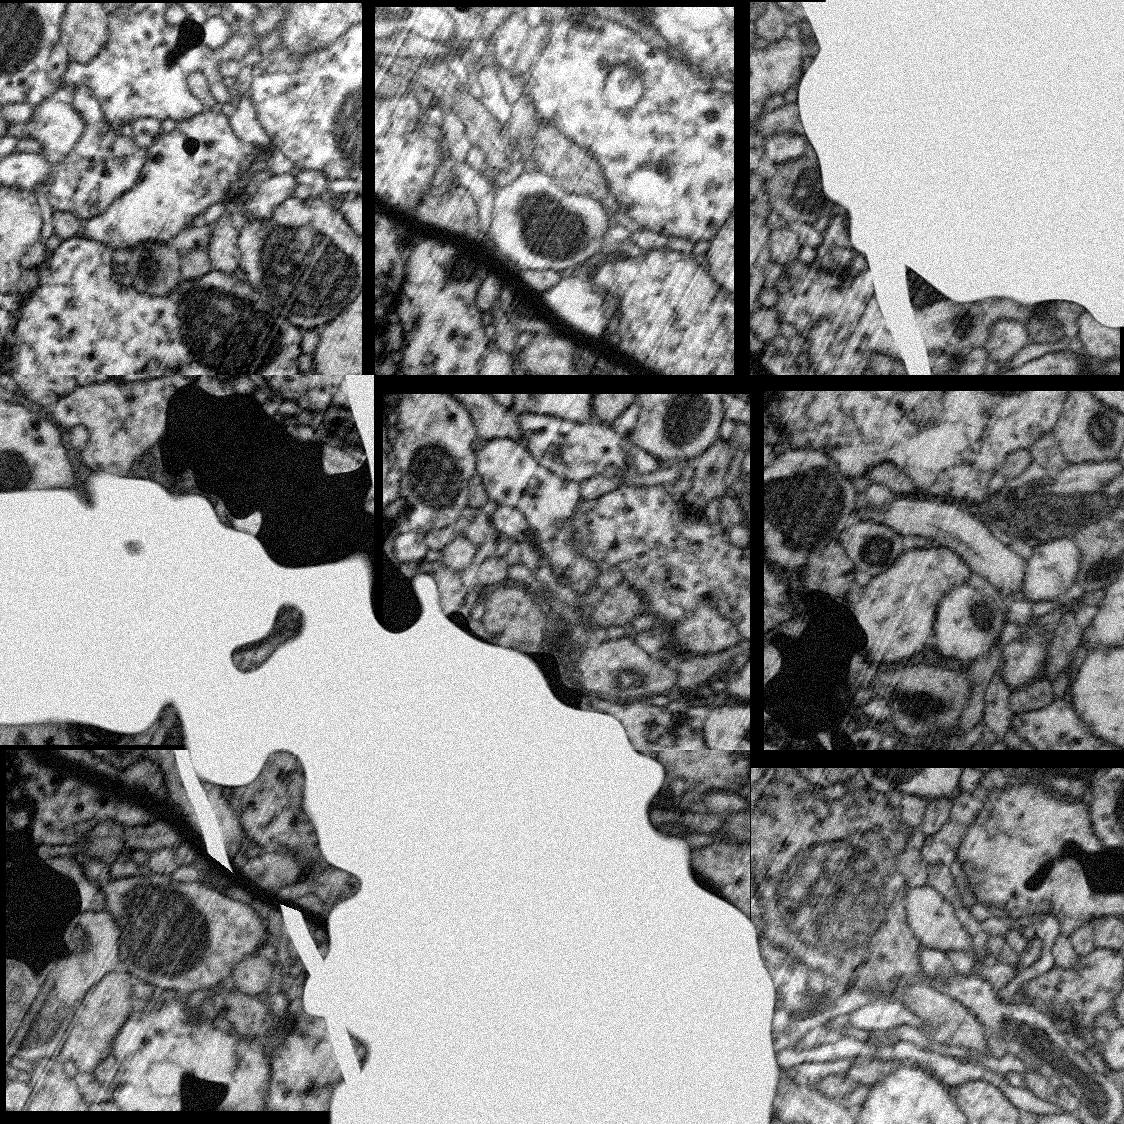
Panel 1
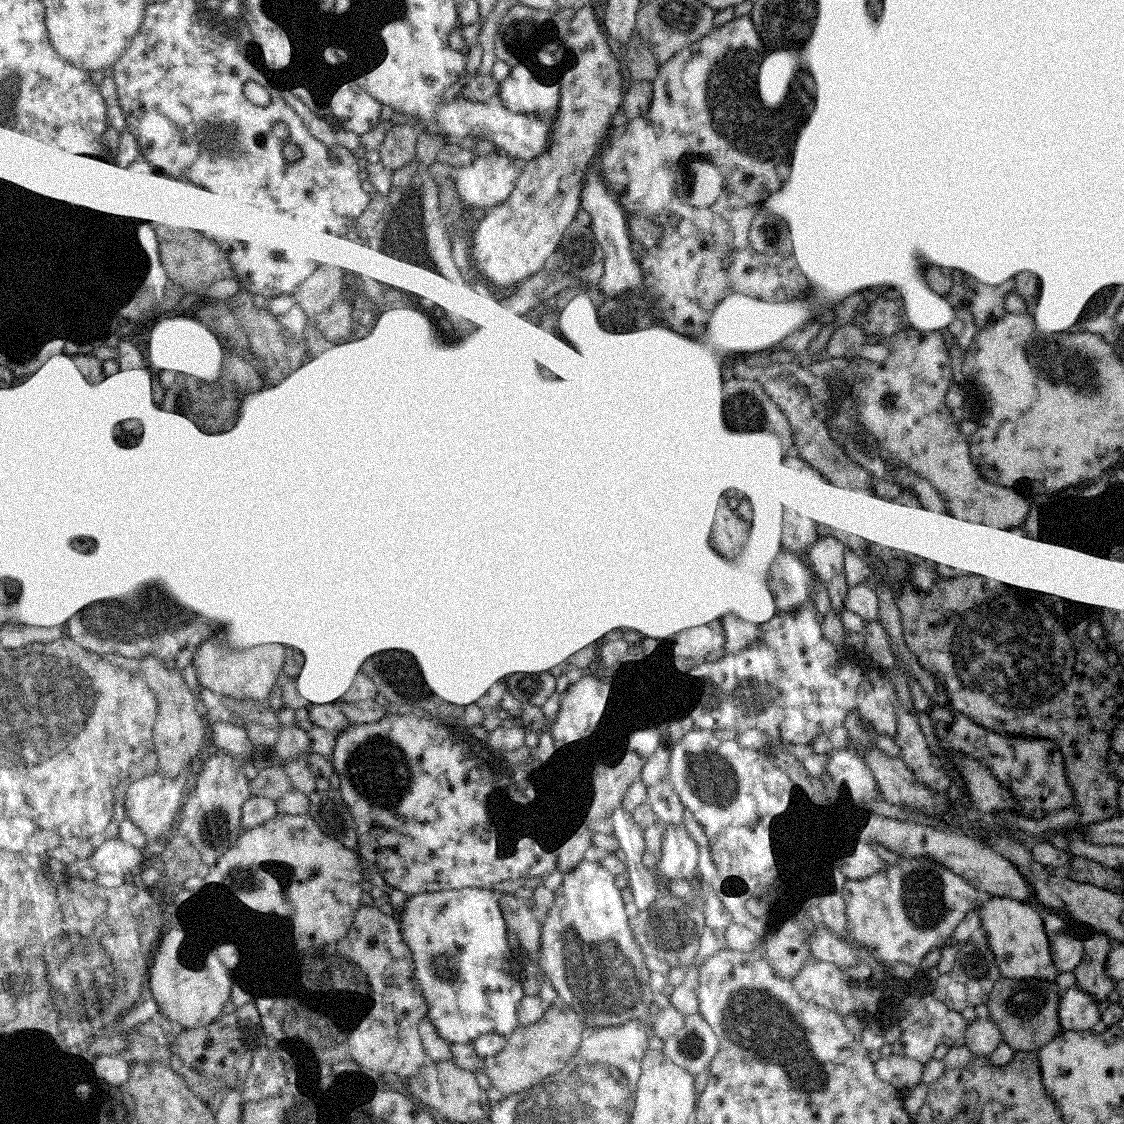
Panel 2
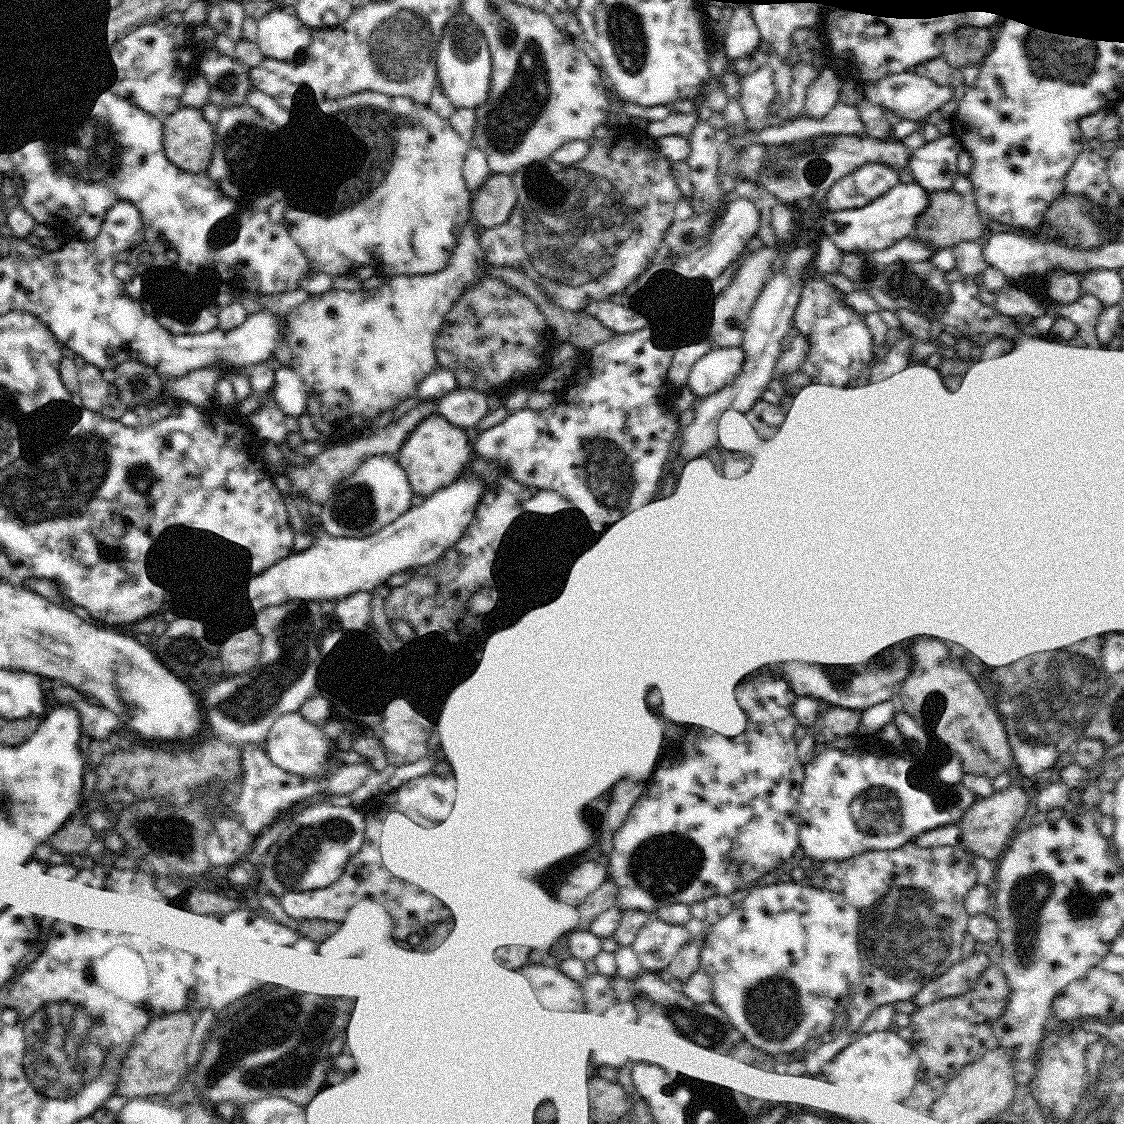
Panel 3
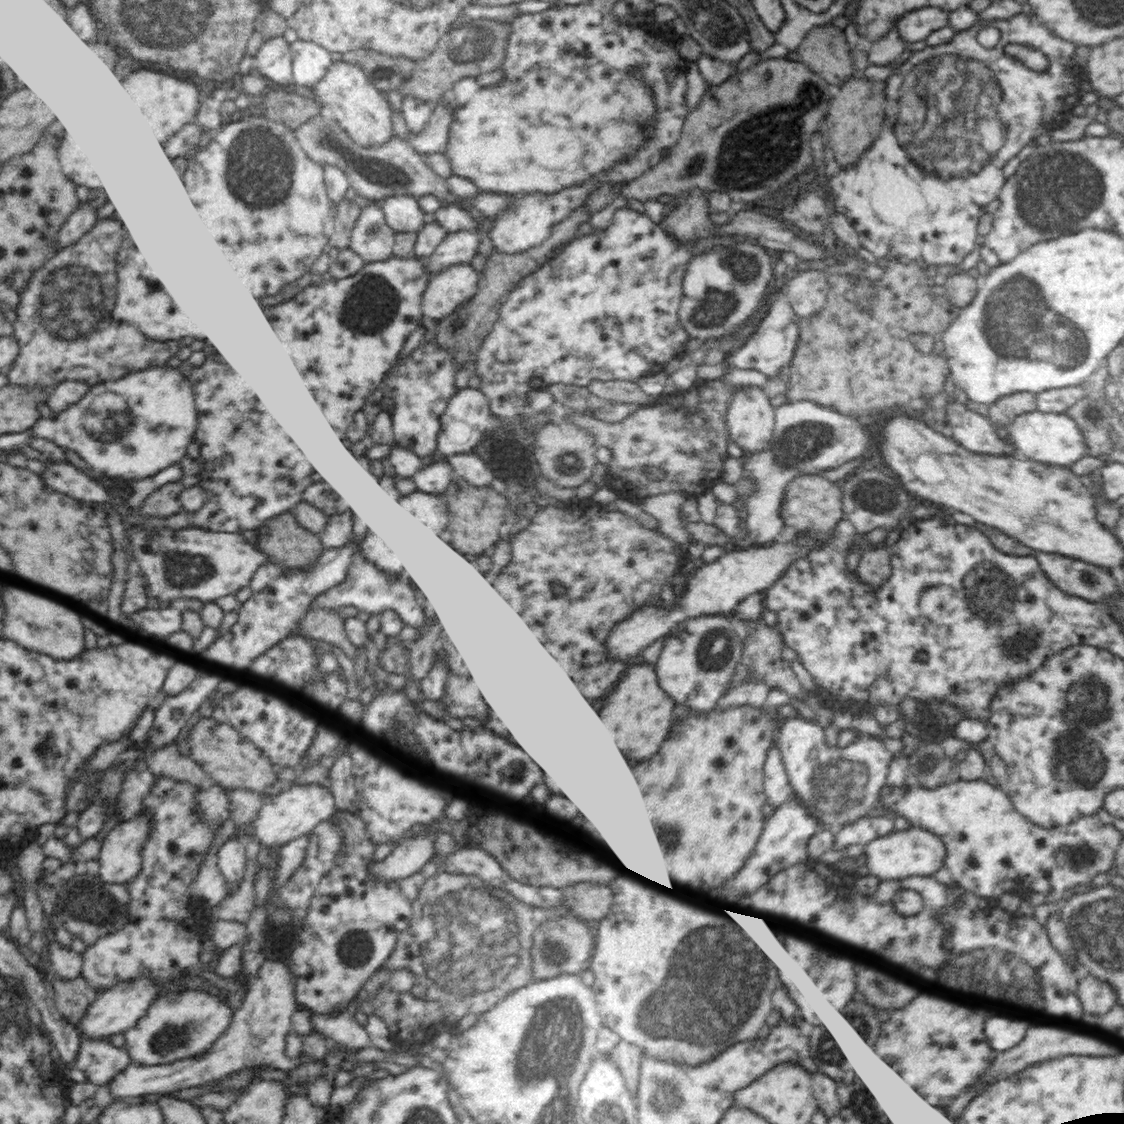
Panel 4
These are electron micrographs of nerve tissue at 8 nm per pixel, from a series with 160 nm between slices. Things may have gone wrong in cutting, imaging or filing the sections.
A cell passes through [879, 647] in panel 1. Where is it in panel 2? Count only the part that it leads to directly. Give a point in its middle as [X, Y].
[515, 240]

